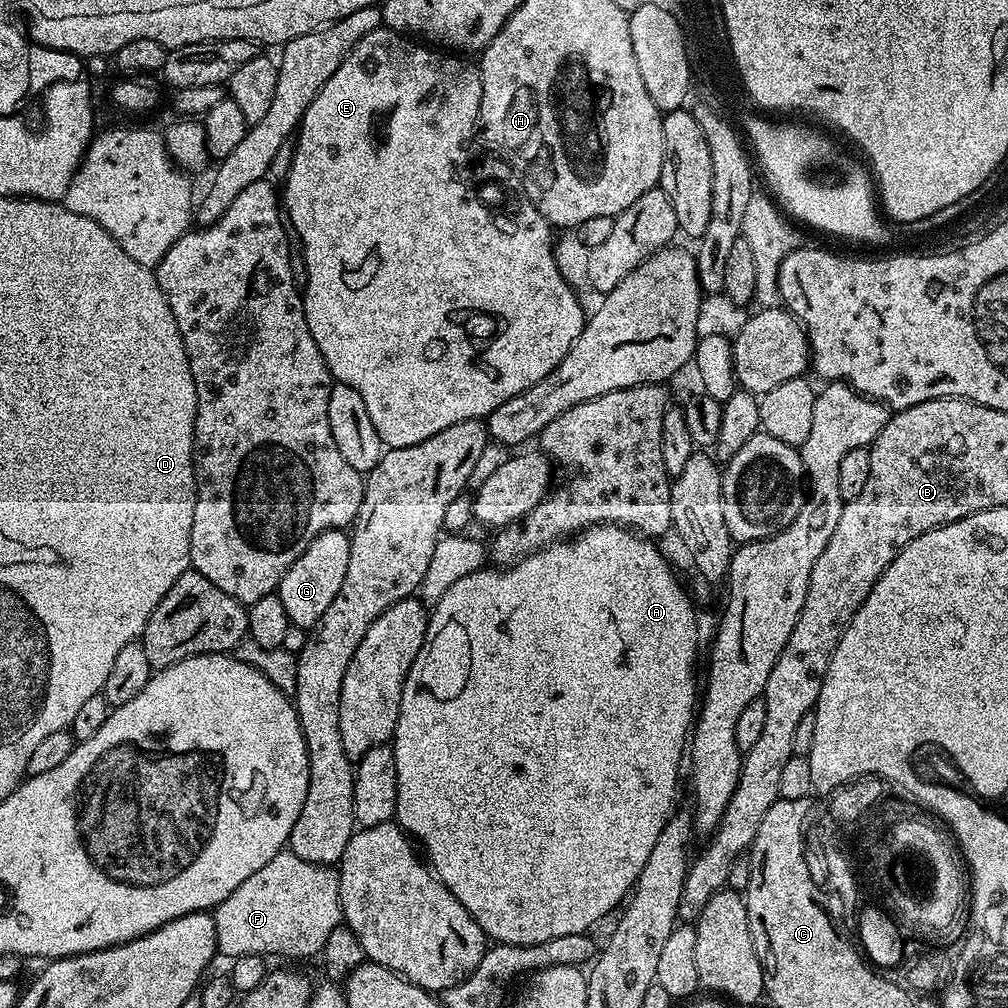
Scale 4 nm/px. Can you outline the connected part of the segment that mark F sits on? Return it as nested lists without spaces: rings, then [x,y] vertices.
[[[291,850],[279,852],[262,870],[250,874],[234,894],[227,896],[214,909],[216,917],[216,947],[219,955],[238,956],[313,956],[319,957],[326,938],[342,923],[340,911],[340,877],[332,866],[321,866],[298,858]]]

